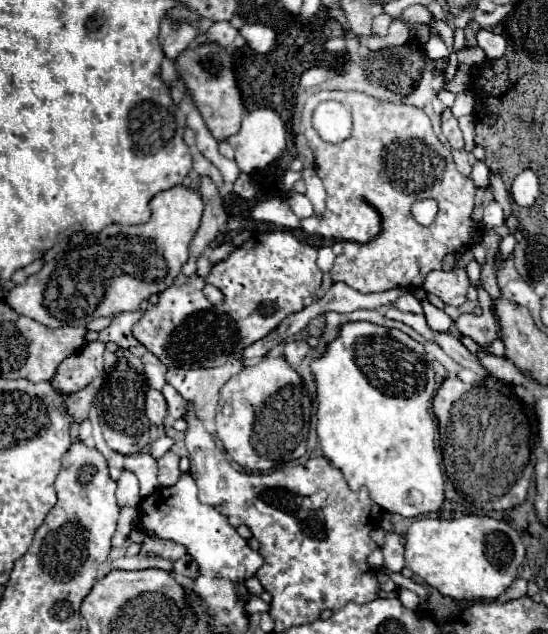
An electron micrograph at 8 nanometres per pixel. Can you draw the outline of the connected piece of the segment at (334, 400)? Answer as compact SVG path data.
M351 322L351 324L343 324L339 338L327 346L327 352L321 358L315 358L311 362L311 370L313 370L315 382L317 382L317 400L319 400L319 408L317 408L319 444L321 444L323 456L335 468L339 468L343 472L349 488L351 490L365 488L369 492L371 500L375 500L375 504L379 504L387 512L401 514L405 518L415 518L415 516L427 514L427 512L439 512L443 508L443 502L445 502L445 476L443 476L443 468L441 468L441 454L437 454L437 448L435 448L435 422L427 410L433 402L433 396L435 396L435 372L425 358L423 344L415 342L413 338L409 338L401 330L383 328L383 326L377 326L371 322Z

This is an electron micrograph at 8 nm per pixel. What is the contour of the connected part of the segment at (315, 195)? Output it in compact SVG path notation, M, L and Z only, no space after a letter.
M303 170L303 180L307 184L307 198L311 200L313 208L315 208L315 214L321 216L323 210L325 210L325 188L319 180L319 176L315 174L315 170Z

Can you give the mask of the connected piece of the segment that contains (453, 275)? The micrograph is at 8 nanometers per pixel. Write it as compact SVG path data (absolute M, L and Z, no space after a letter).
M463 248L457 252L457 268L453 272L443 272L443 270L435 270L435 272L429 272L425 282L419 286L419 290L425 290L429 294L435 294L439 296L445 304L451 304L451 306L461 306L467 298L467 288L469 288L469 278L465 274L465 266L467 262L473 260L473 254L471 254L471 248Z

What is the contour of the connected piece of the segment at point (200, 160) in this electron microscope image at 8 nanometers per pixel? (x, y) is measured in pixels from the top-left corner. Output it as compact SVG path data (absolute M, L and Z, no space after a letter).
M195 154L195 156L193 156L193 170L195 170L197 174L201 174L201 176L209 176L217 186L223 184L223 178L221 178L219 170L217 170L203 154Z

